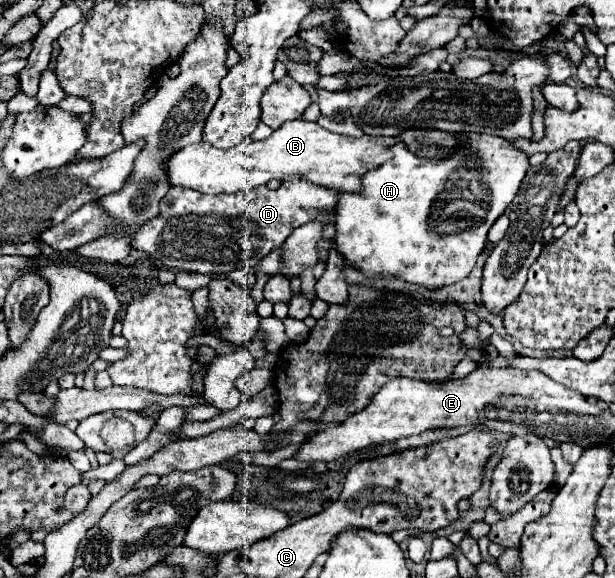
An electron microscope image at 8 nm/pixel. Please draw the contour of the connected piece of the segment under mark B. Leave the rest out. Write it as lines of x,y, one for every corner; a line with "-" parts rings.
303,119
287,121
279,129
271,133
271,137
263,141
239,143
233,149
217,149
211,143
199,141
195,145
183,147
177,151
169,163
169,183
181,185
189,189
197,189
203,193
233,193
245,191
259,185
265,185
271,179
285,177
305,177
317,185
337,189
337,191
361,191
361,177
369,169
383,165
391,159
389,147
395,143
405,143
409,151
427,159
443,159
455,151
455,143
459,141
457,133
439,131
439,129
407,129
401,131
399,137
371,137
363,135
361,139
331,133
317,123
307,123

